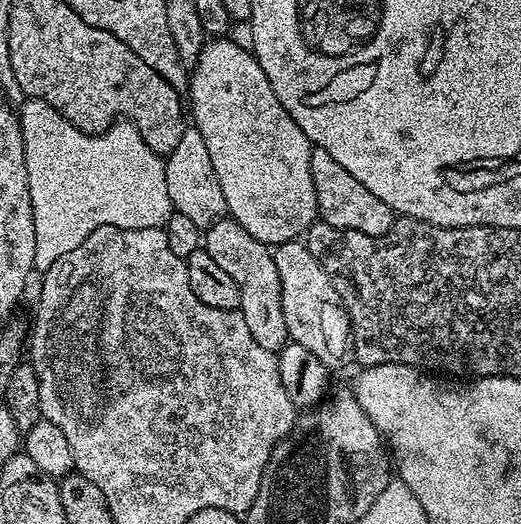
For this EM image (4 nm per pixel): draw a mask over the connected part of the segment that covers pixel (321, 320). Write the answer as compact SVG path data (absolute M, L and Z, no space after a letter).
M300 239L275 246L272 258L274 267L278 267L278 279L282 287L282 315L286 319L289 338L302 343L306 351L322 359L329 371L353 364L352 325L348 322L348 313L344 310L338 291L334 291L334 283L330 283L330 275L322 271L322 263L314 259L307 244Z

